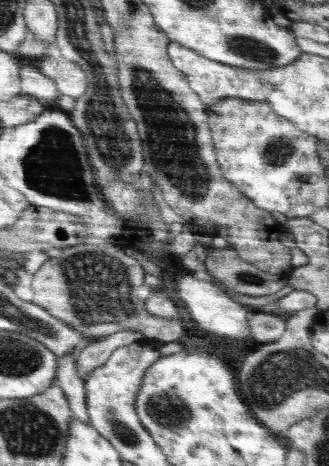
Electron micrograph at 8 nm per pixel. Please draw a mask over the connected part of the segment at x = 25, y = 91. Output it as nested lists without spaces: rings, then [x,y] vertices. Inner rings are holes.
[[[18,66],[18,74],[20,74],[21,95],[40,98],[46,106],[56,104],[60,92],[54,80],[46,78],[34,66]]]

